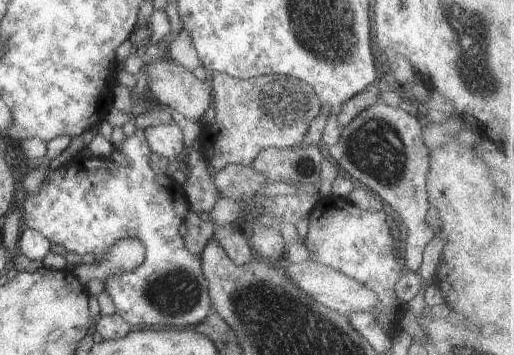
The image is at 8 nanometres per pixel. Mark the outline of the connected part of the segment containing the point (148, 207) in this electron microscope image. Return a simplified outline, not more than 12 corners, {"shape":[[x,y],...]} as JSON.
{"shape":[[75,157],[24,192],[22,218],[96,259],[138,238],[143,264],[104,290],[131,326],[209,316],[182,185],[151,168]]}

